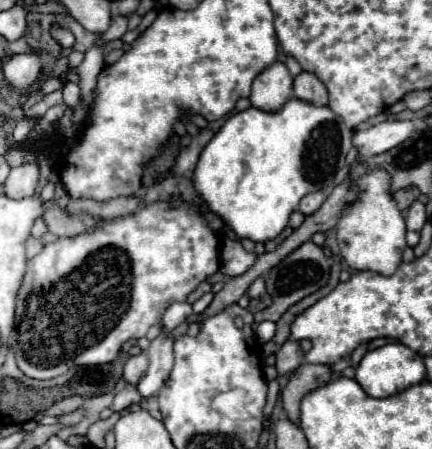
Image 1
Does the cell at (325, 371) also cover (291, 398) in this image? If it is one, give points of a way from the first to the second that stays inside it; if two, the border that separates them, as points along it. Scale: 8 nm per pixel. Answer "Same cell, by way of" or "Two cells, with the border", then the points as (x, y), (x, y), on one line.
Same cell, by way of (305, 377)

